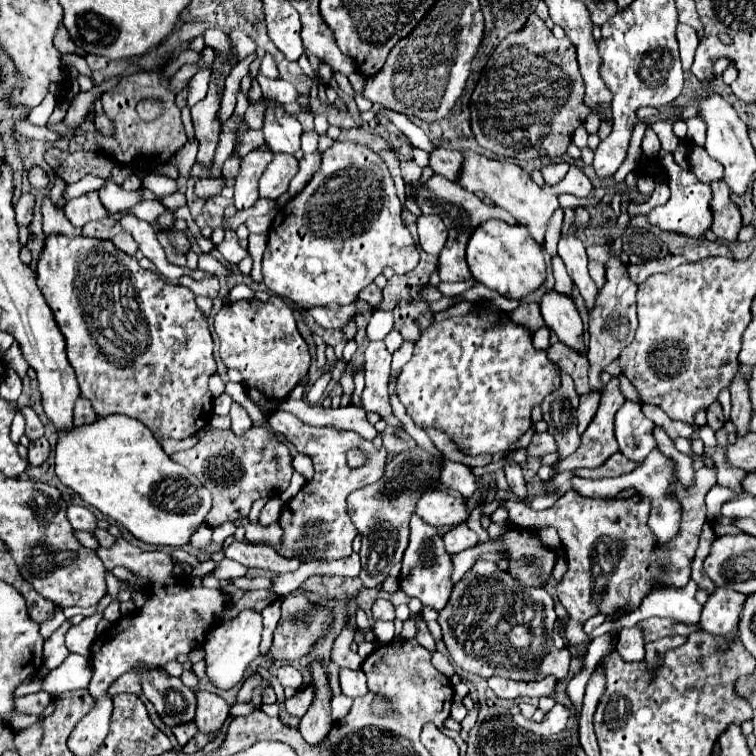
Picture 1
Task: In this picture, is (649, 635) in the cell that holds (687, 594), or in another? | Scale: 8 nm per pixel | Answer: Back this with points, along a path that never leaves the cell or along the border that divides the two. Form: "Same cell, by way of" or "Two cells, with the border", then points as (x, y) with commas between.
Two cells, with the border (638, 624), (642, 621), (645, 621), (646, 619), (657, 617), (670, 618), (673, 619), (675, 622), (689, 624), (690, 626), (699, 625)

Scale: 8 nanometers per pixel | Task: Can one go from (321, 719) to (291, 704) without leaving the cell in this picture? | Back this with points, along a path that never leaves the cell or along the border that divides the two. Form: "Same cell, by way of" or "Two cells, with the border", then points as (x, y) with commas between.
Two cells, with the border (301, 718), (308, 712), (308, 709), (312, 706), (313, 700), (315, 699), (315, 687), (313, 686), (313, 684)

